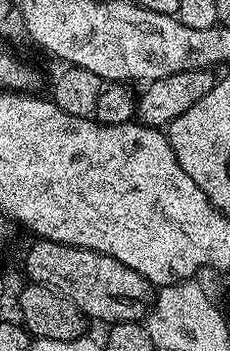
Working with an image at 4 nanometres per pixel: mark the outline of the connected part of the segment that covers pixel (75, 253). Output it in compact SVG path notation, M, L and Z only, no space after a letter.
M35 238L33 242L22 259L22 267L27 275L25 278L29 282L39 283L48 289L60 292L64 297L68 297L68 301L72 301L79 309L85 311L91 320L99 319L103 325L136 323L145 320L150 314L156 291L148 280L140 277L140 273L136 273L136 269L128 269L128 265L120 265L120 261L88 249L69 247L47 239Z

